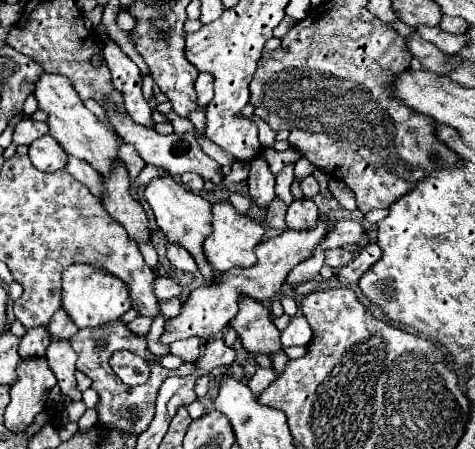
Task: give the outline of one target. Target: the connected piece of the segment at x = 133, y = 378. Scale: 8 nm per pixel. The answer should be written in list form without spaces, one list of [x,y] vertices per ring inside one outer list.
[[[119,350],[113,354],[109,358],[109,366],[127,386],[137,386],[149,380],[149,364],[130,351]]]

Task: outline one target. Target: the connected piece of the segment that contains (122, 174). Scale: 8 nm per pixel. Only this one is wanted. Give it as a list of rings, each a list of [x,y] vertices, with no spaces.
[[[119,162],[105,182],[105,198],[101,200],[105,210],[129,232],[135,242],[149,242],[151,230],[147,228],[147,214],[139,202],[129,194],[129,174],[125,164]]]

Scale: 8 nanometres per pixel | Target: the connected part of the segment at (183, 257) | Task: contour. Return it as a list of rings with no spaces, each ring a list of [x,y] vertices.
[[[167,242],[167,258],[169,258],[171,266],[177,268],[177,270],[183,270],[183,272],[195,272],[197,270],[197,264],[195,264],[193,256],[177,244]]]

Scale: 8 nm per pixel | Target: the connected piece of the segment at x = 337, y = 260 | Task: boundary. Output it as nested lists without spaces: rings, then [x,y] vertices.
[[[335,248],[335,250],[325,250],[325,264],[329,268],[343,268],[345,264],[349,264],[353,260],[353,254],[343,250],[343,248]]]

